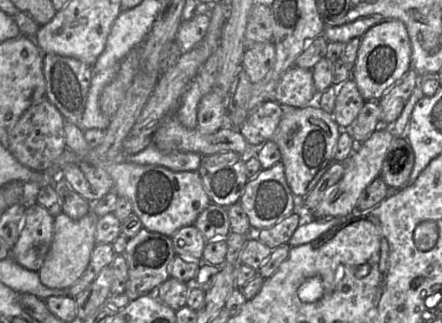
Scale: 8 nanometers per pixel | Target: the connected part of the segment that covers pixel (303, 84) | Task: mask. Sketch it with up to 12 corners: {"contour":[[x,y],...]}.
{"contour":[[293,66],[280,78],[274,100],[303,108],[318,95],[312,70]]}

